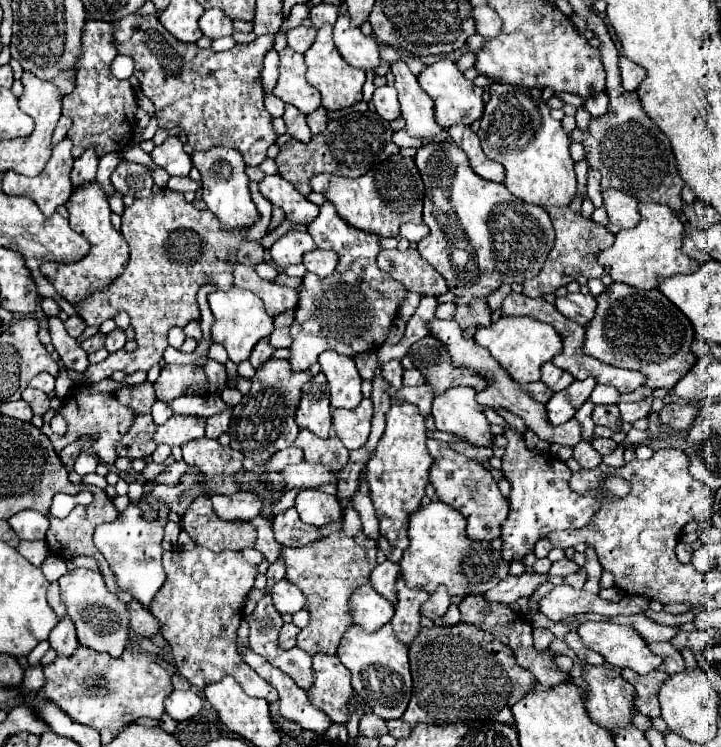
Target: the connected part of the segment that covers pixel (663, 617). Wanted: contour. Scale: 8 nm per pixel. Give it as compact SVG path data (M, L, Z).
M645 610L643 614L645 614L649 620L657 622L657 624L665 624L665 626L681 626L681 624L693 620L695 610L689 610L689 612L679 614L679 616L673 616L673 614L667 614L667 612L653 612L653 610Z

